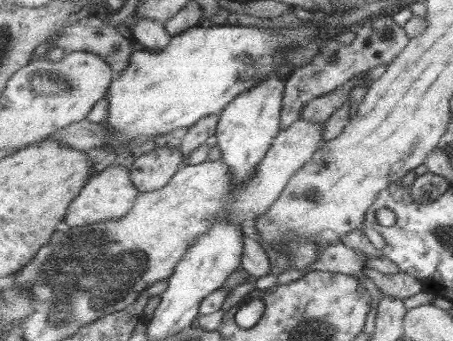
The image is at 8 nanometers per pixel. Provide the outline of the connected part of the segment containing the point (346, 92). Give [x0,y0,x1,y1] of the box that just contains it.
[300,74,366,124]

